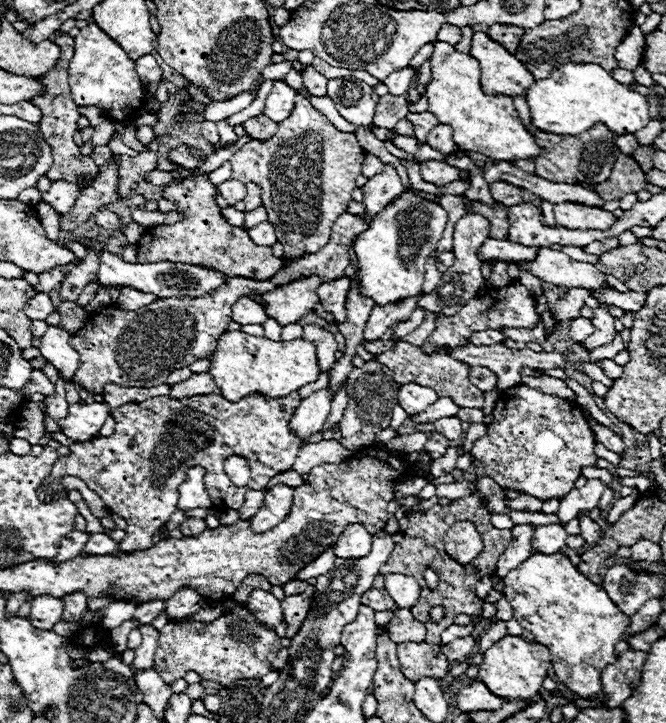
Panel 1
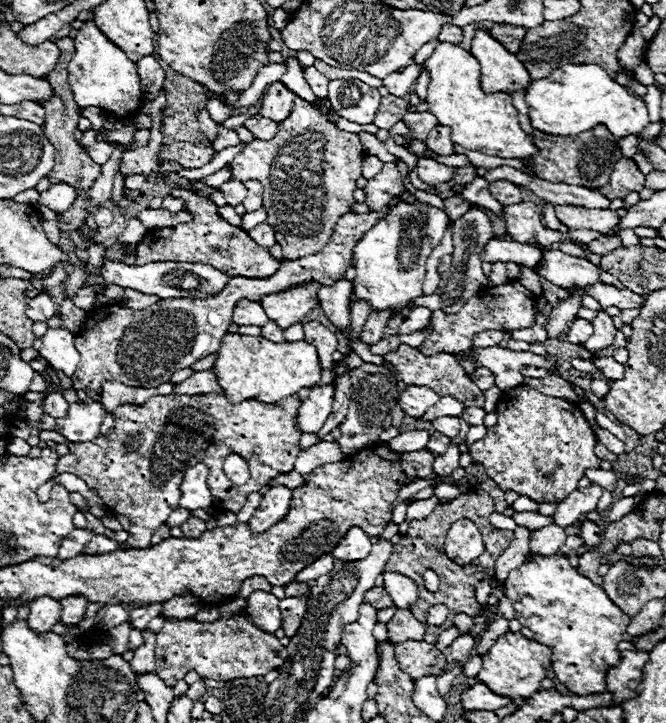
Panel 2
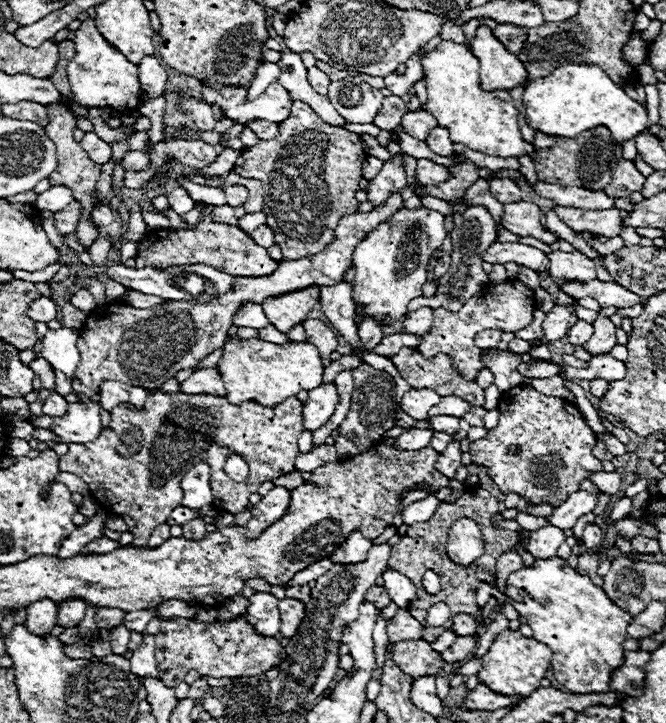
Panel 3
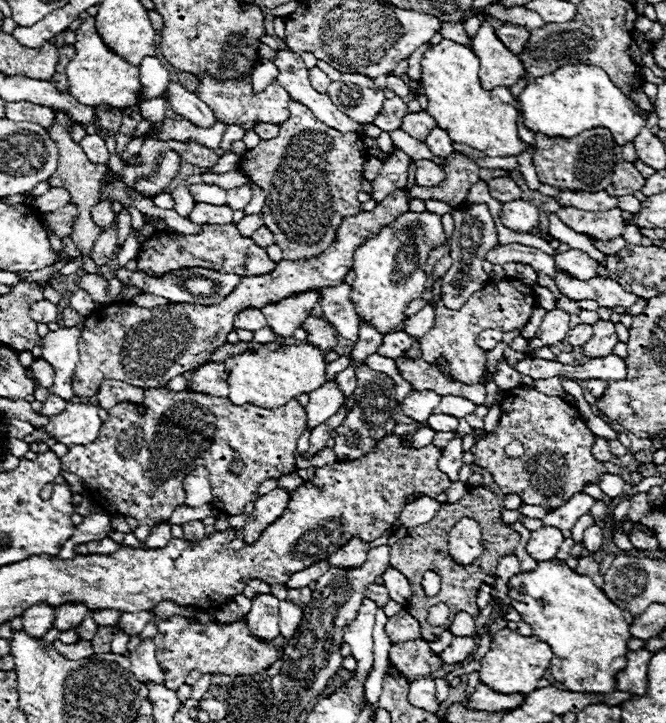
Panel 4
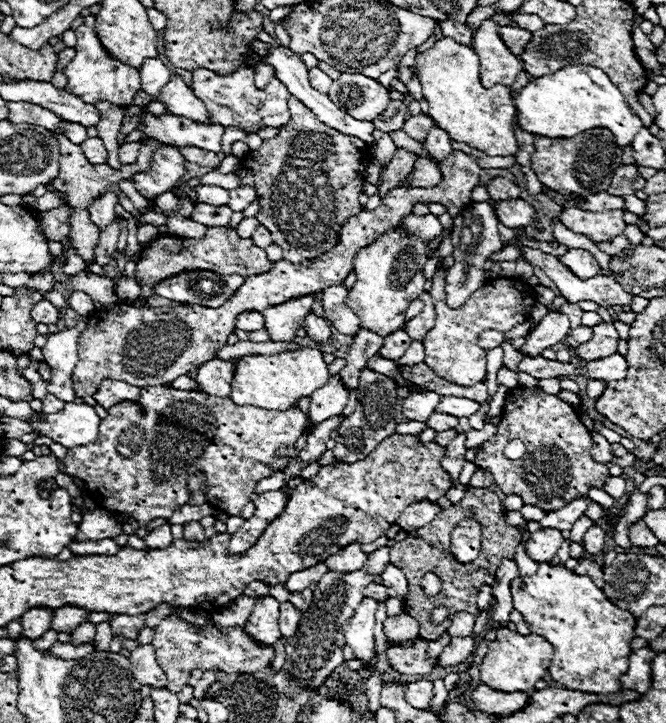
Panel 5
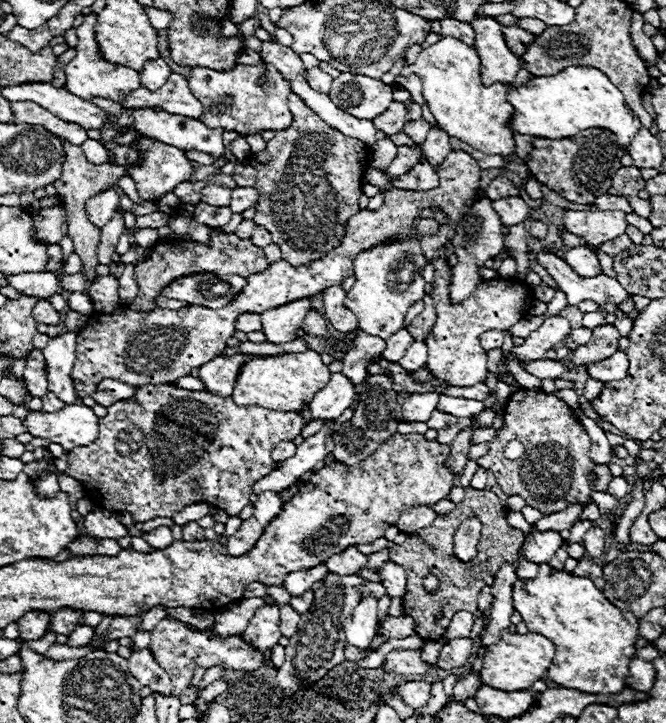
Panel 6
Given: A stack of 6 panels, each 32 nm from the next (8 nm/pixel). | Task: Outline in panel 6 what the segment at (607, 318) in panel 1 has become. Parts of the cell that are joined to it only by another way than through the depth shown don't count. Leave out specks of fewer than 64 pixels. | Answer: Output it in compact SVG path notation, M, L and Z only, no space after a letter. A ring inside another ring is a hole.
M612 324L594 328L592 340L586 346L580 346L570 354L572 366L586 368L590 364L598 364L610 358L614 352L618 352L618 340L620 340L620 332Z

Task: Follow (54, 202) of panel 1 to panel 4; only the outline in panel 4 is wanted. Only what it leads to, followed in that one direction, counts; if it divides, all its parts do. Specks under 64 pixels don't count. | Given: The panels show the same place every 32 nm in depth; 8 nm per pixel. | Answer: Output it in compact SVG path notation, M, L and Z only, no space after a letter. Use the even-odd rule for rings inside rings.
M50 188L46 194L36 198L36 208L40 212L50 212L50 210L58 210L62 206L66 206L70 202L70 194L68 190L62 188Z

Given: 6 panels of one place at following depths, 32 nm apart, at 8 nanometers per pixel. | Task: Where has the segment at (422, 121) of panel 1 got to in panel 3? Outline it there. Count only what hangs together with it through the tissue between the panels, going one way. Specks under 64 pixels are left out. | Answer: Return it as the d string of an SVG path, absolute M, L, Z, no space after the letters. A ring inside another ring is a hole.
M418 110L418 112L408 112L404 118L402 118L402 128L404 132L408 132L412 138L416 140L426 140L428 132L432 128L436 128L436 120L434 116L430 116L426 110Z

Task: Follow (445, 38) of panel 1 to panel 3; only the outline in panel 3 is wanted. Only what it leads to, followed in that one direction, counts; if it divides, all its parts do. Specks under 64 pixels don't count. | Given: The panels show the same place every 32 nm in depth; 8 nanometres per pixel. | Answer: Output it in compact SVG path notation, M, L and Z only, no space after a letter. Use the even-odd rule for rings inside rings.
M444 22L444 24L442 24L440 36L442 36L442 40L466 42L466 36L464 36L464 30L462 30L462 26L458 26L458 24L452 24L452 22Z

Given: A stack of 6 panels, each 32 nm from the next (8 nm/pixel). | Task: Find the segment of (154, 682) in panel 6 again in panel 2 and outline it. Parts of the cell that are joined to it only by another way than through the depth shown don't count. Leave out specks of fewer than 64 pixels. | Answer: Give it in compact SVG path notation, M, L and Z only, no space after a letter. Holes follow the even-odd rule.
M144 630L142 636L144 636L144 642L134 650L134 658L130 660L134 674L156 672L156 658L154 658L154 650L156 650L156 634Z

